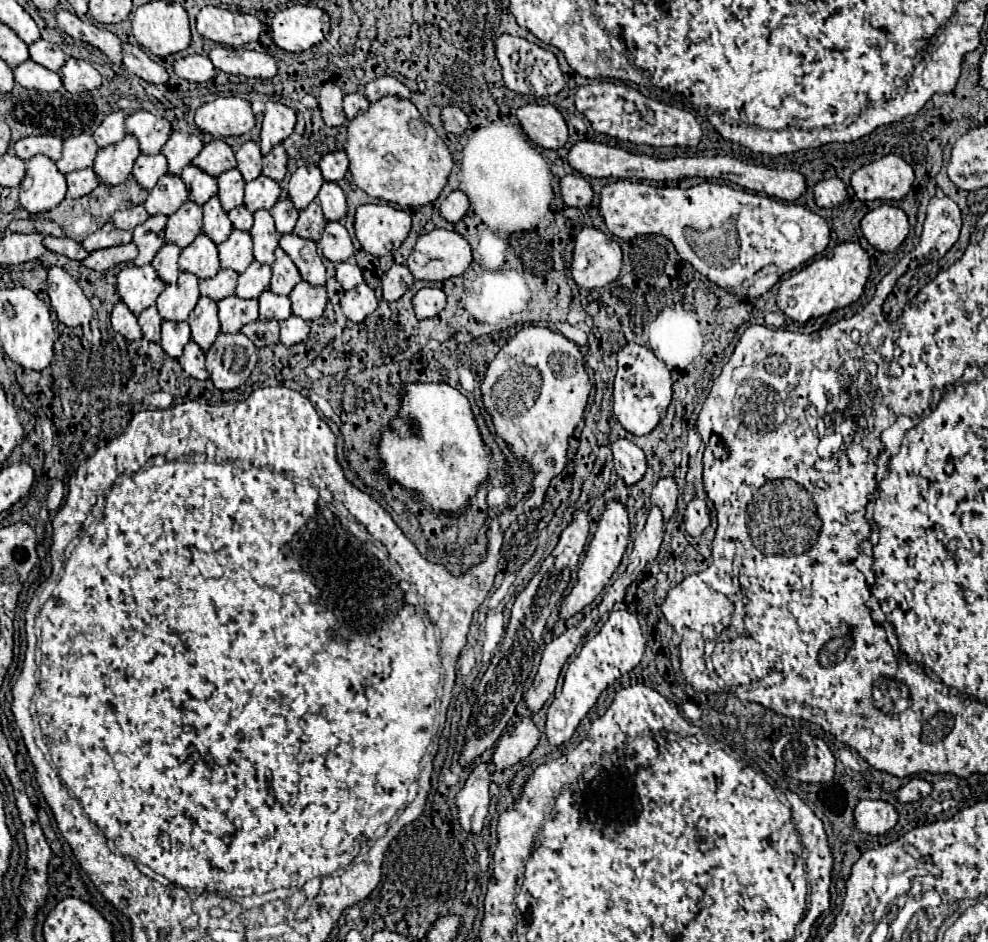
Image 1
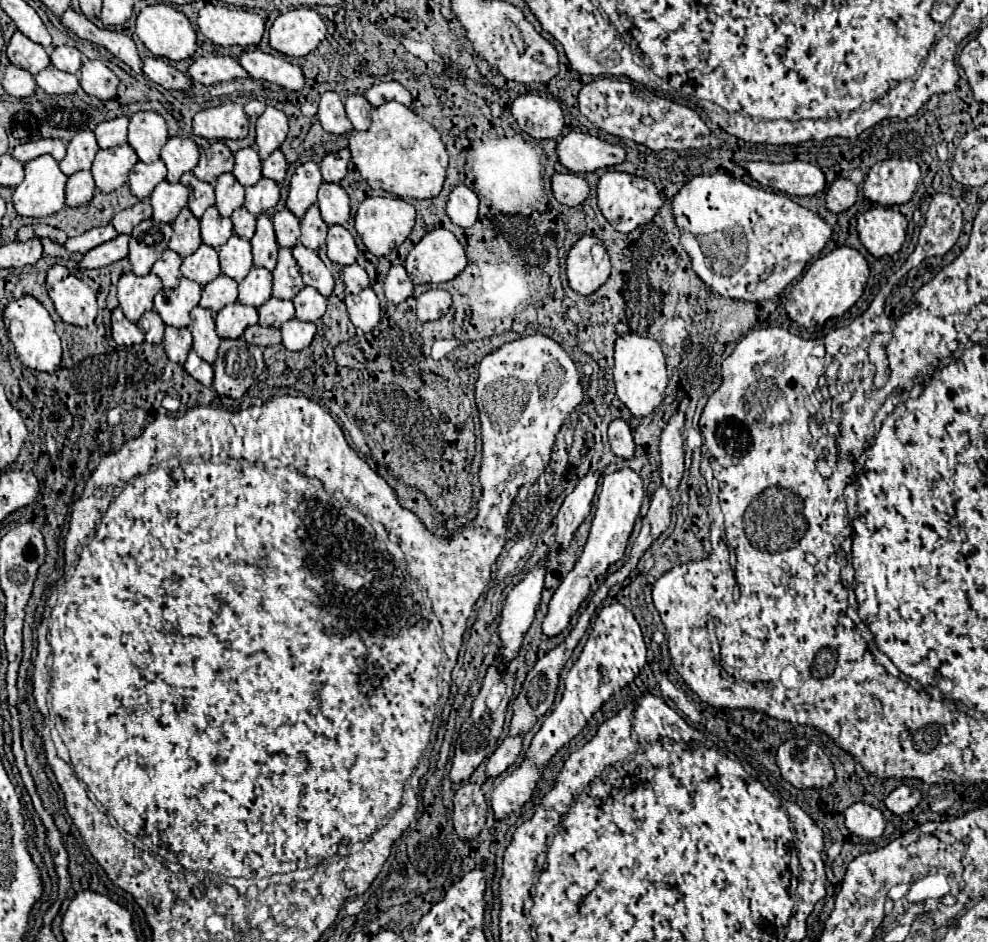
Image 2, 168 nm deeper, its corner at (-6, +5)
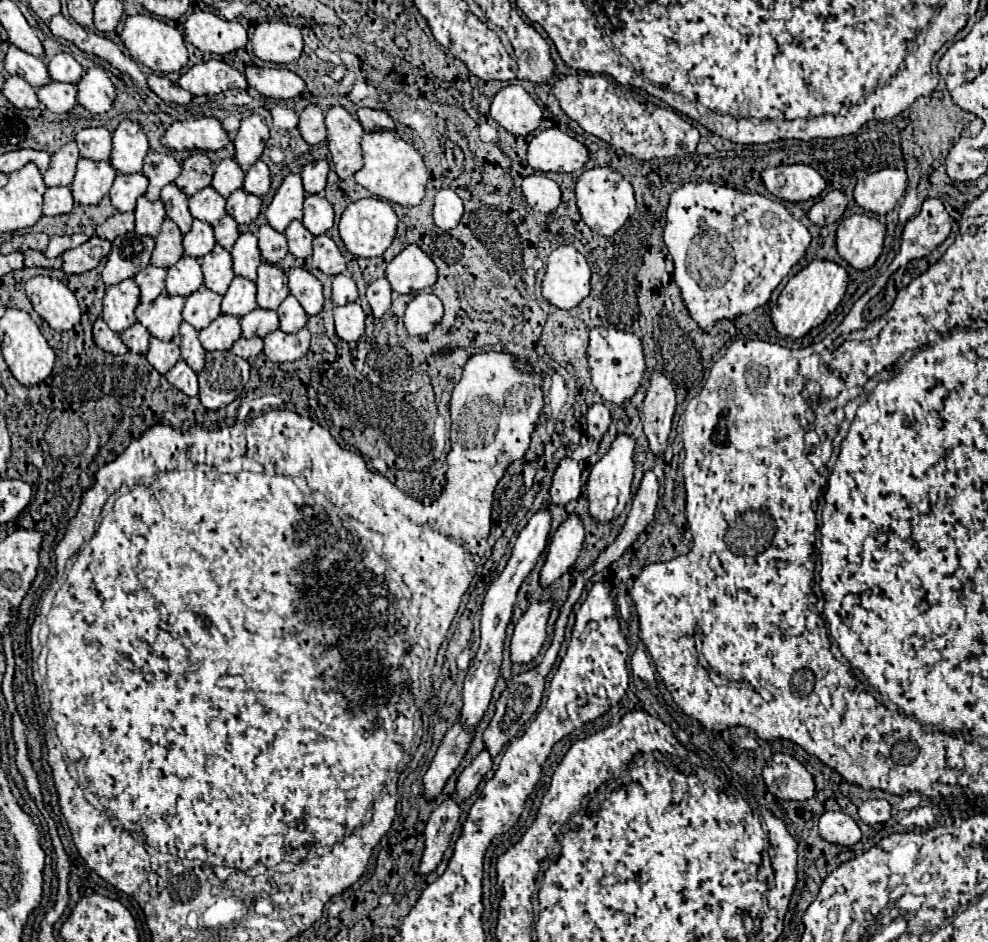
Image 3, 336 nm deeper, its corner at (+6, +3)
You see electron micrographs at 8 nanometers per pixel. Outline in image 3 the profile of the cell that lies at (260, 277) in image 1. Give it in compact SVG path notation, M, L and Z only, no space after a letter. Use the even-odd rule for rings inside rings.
M234 277L230 289L226 291L222 299L222 313L244 317L246 313L254 311L258 307L256 303L256 283L246 277Z

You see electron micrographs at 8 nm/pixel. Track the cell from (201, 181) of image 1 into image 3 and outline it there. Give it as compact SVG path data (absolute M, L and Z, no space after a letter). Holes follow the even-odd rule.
M170 183L162 189L160 199L166 205L166 215L180 227L182 233L188 233L188 229L192 227L192 215L188 211L188 195L182 193L174 183Z

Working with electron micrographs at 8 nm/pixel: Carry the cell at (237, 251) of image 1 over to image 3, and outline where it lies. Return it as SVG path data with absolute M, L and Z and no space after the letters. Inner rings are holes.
M216 243L214 249L202 257L202 273L204 273L204 285L224 295L234 279L230 251L226 251L222 245Z

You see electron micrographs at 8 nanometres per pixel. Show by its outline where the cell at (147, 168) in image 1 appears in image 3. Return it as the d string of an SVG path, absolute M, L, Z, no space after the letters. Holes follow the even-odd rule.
M120 173L116 177L112 189L110 189L112 205L122 213L124 211L134 211L136 199L146 193L146 187L148 187L148 177L146 175L142 175L142 173L124 175L124 173Z

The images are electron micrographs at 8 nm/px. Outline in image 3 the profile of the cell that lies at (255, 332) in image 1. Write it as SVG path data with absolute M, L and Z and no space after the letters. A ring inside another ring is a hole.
M240 337L232 345L232 353L236 353L238 357L244 357L244 359L254 359L258 353L262 353L262 347L264 347L264 343L260 337L252 337L252 339Z

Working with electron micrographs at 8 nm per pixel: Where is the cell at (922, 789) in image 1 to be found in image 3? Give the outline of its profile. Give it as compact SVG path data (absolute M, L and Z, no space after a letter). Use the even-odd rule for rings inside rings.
M868 799L858 807L858 815L868 825L884 823L892 817L892 805L886 799Z

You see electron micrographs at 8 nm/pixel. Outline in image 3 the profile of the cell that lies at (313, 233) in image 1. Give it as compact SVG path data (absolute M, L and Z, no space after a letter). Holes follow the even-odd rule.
M292 221L286 231L284 231L286 239L288 239L288 249L294 257L310 257L312 255L312 239L314 235L302 225L302 221Z

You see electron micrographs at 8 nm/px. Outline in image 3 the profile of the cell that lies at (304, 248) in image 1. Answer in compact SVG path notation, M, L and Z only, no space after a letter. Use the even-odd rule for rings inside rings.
M292 267L288 271L288 287L308 315L316 315L322 309L322 283L304 267Z

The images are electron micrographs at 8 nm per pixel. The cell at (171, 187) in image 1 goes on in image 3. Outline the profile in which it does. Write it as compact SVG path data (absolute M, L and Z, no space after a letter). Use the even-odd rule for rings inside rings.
M142 195L136 203L134 213L136 213L136 233L150 235L150 237L156 237L160 233L162 221L166 217L166 209L164 209L164 203L160 199L148 201Z

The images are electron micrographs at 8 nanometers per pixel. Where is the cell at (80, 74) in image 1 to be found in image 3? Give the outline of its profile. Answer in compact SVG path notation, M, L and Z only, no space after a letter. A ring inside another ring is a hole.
M100 67L86 69L76 87L78 87L78 103L90 113L106 113L116 97L112 81Z

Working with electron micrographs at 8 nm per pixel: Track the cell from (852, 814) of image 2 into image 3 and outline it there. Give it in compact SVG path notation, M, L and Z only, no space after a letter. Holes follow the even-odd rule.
M828 811L820 817L820 835L838 845L854 845L862 839L862 831L858 823L844 811Z

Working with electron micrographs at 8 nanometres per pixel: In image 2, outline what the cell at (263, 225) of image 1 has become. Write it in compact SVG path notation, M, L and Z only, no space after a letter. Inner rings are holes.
M260 215L256 223L256 233L250 239L252 245L252 255L254 255L254 265L264 267L268 271L274 269L276 265L276 255L278 255L278 243L274 235L274 227L268 215Z

